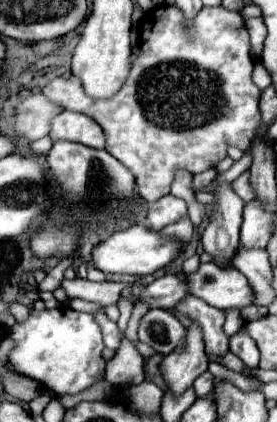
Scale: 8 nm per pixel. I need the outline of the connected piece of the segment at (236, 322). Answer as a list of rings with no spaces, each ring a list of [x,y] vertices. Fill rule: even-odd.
[[[229,310],[227,312],[227,320],[225,320],[225,326],[223,326],[223,332],[225,332],[225,336],[233,336],[233,334],[237,334],[239,330],[241,330],[241,326],[243,326],[243,318],[241,318],[241,312],[239,310]]]

